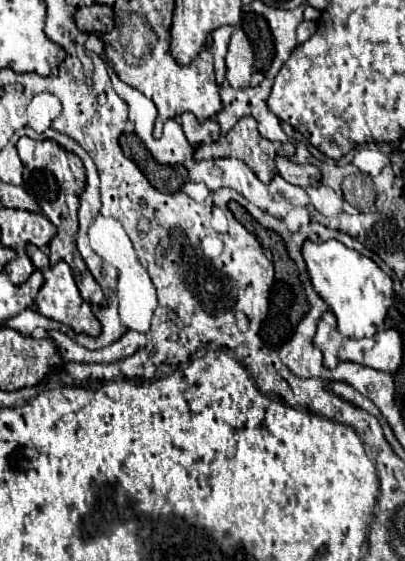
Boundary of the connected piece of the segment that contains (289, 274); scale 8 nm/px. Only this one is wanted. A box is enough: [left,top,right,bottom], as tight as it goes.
[254,222,308,350]

